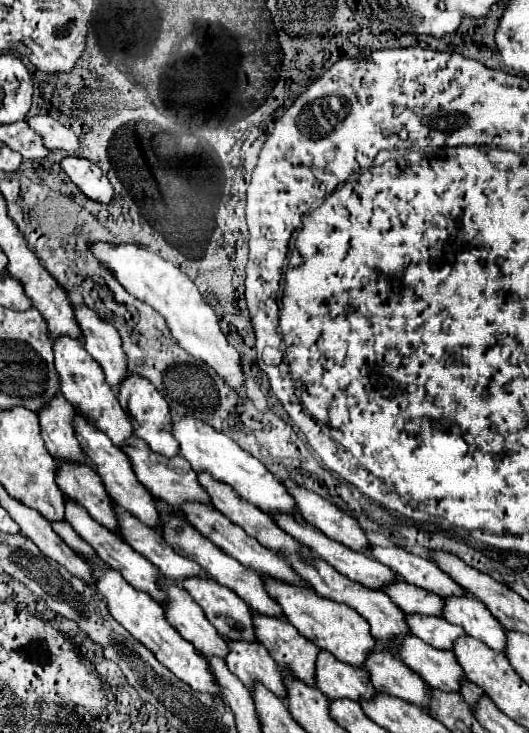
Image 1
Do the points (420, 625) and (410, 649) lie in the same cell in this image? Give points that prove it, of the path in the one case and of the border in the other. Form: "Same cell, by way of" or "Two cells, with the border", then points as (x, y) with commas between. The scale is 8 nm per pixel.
Two cells, with the border (410, 633), (413, 636), (418, 636), (418, 639), (423, 640), (429, 646), (452, 651)

